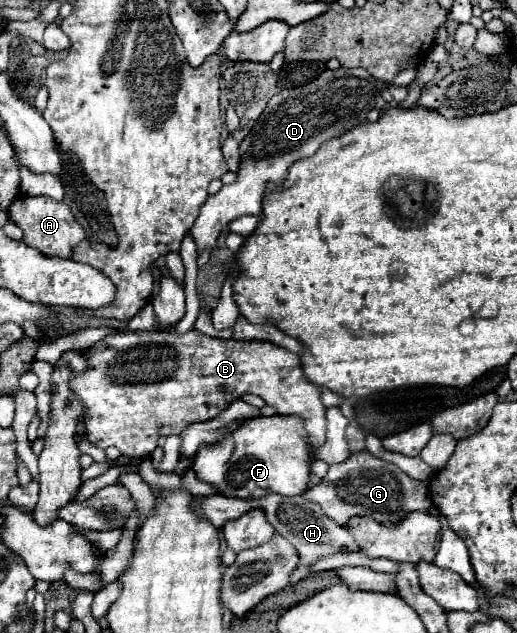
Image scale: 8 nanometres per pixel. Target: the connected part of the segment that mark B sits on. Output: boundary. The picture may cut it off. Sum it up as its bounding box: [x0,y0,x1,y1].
[69,330,325,456]

